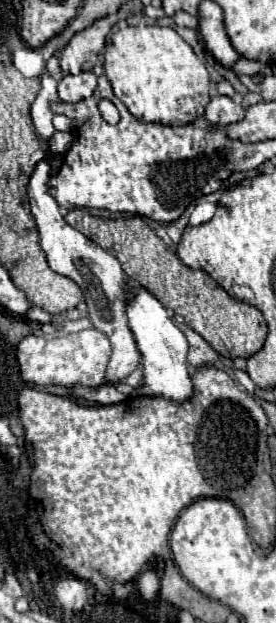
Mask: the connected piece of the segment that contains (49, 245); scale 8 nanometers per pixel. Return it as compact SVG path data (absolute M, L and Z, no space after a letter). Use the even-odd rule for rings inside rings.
M41 161L41 163L37 163L37 167L31 175L31 181L29 181L31 213L35 217L37 231L41 237L39 239L41 249L45 251L47 263L55 273L73 279L81 287L83 301L87 303L87 309L89 309L87 311L89 321L93 323L95 329L103 331L109 337L111 347L113 347L105 379L107 379L107 383L117 383L117 381L125 379L129 373L133 373L139 365L139 349L135 345L135 337L127 323L127 289L123 289L123 281L127 281L127 275L125 275L121 263L113 255L109 255L97 243L93 243L83 233L79 233L77 229L73 229L71 225L65 223L55 199L47 193L49 171L51 171L49 161Z

